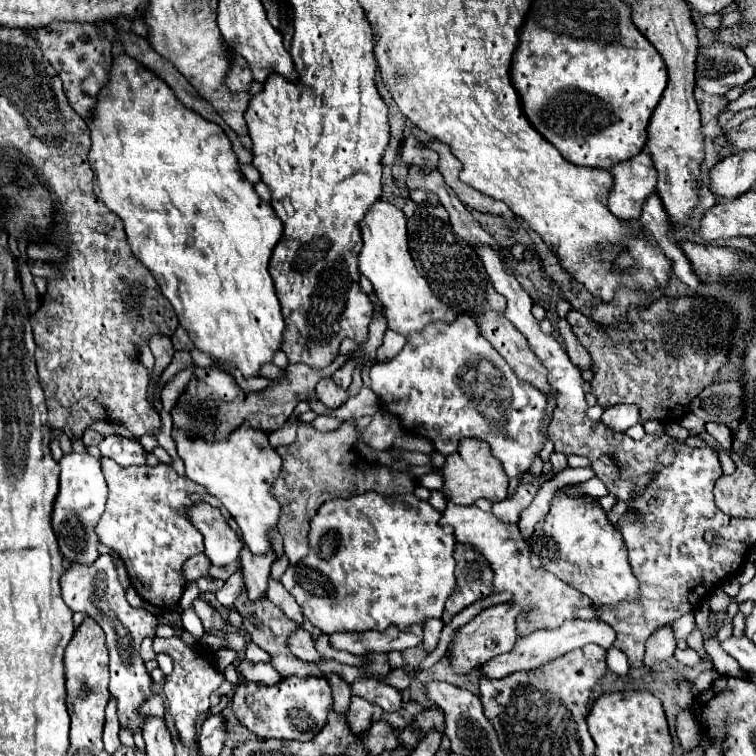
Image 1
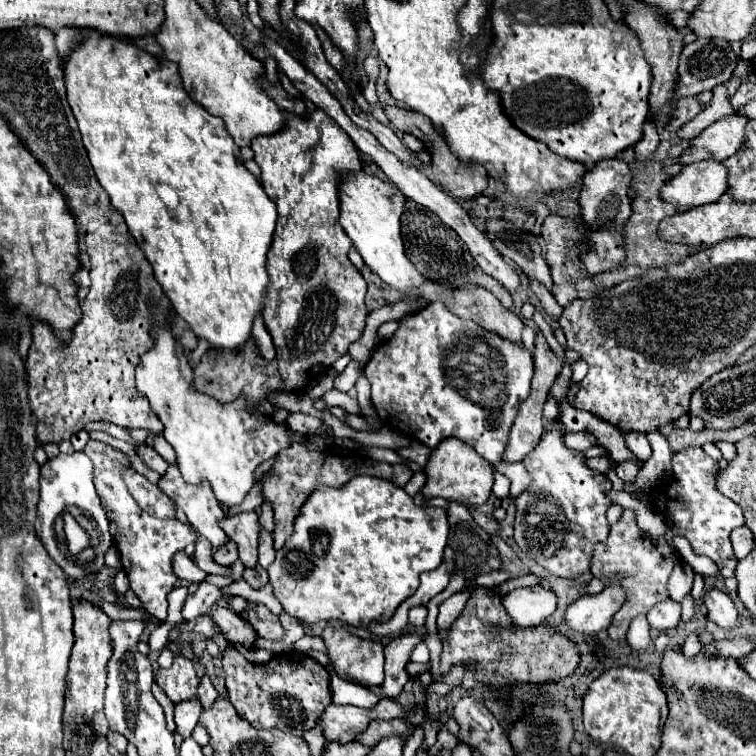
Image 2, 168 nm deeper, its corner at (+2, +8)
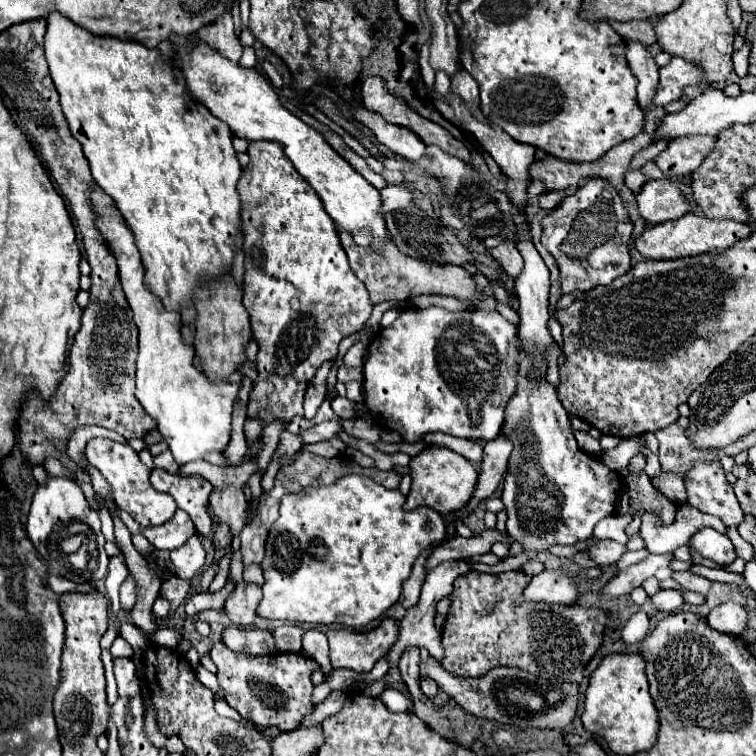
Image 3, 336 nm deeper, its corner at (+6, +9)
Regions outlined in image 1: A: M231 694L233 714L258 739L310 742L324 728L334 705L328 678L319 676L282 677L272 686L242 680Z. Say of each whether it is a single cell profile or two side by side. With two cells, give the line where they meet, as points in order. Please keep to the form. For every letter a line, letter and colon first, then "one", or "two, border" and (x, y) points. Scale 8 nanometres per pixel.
A: one

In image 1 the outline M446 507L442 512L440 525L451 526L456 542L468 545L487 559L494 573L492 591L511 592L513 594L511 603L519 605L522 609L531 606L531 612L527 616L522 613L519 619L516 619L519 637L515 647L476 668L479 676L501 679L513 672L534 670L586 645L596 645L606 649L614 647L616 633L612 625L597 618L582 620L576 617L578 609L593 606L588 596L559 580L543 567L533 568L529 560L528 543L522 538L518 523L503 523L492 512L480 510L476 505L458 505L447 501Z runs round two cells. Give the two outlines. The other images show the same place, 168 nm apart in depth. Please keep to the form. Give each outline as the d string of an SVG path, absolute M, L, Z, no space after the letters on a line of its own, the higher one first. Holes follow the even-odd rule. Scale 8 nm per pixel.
M447 501L446 507L442 512L440 525L451 526L456 542L468 545L487 559L494 573L492 591L511 592L513 594L511 603L519 605L522 609L531 606L531 612L527 616L522 613L519 619L516 619L520 637L526 637L526 634L534 633L535 630L555 629L563 622L576 619L578 609L593 606L588 596L559 580L552 572L544 570L543 567L533 568L529 560L528 543L522 538L518 523L503 523L492 512L480 510L476 505L458 505Z
M593 618L592 620L570 619L570 621L563 622L563 624L555 629L540 629L535 630L534 633L526 634L526 637L518 637L515 647L509 652L499 654L491 661L485 662L477 669L479 676L486 676L487 679L501 679L513 672L529 671L540 668L556 658L563 657L563 655L584 648L586 645L596 645L609 649L614 647L616 640L616 633L612 625L607 624L604 620Z

